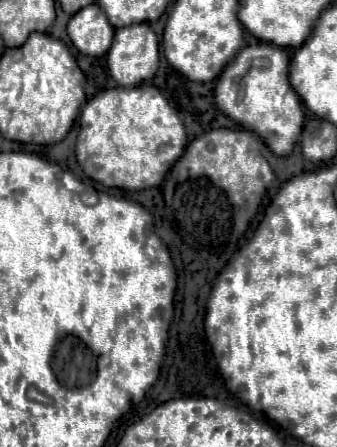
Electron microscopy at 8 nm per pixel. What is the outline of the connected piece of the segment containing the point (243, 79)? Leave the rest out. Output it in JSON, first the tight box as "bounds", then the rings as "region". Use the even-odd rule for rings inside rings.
{"bounds":[214,43,302,155],"region":[[[260,43],[238,51],[236,59],[218,77],[214,99],[220,111],[240,123],[244,129],[258,133],[276,155],[290,155],[302,131],[302,101],[288,81],[288,53],[276,45]]]}

